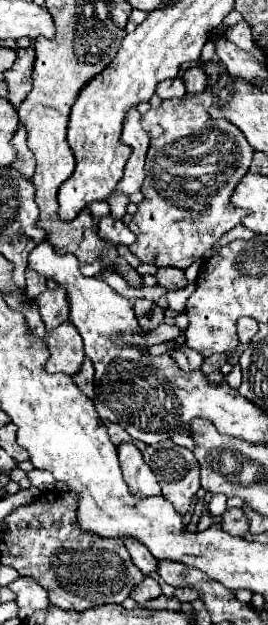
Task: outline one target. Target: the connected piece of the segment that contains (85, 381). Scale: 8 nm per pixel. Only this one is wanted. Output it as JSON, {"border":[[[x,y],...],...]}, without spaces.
{"border":[[[88,357],[84,359],[80,371],[76,375],[72,375],[72,379],[84,391],[86,397],[90,397],[90,399],[94,397],[94,383],[92,383],[94,381],[94,369],[92,369],[92,361],[88,361]]]}

